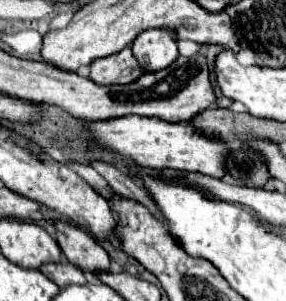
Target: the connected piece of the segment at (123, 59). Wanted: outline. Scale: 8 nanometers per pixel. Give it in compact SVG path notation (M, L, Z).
M123 48L117 54L105 56L91 64L91 80L95 84L129 84L145 74L131 48Z

